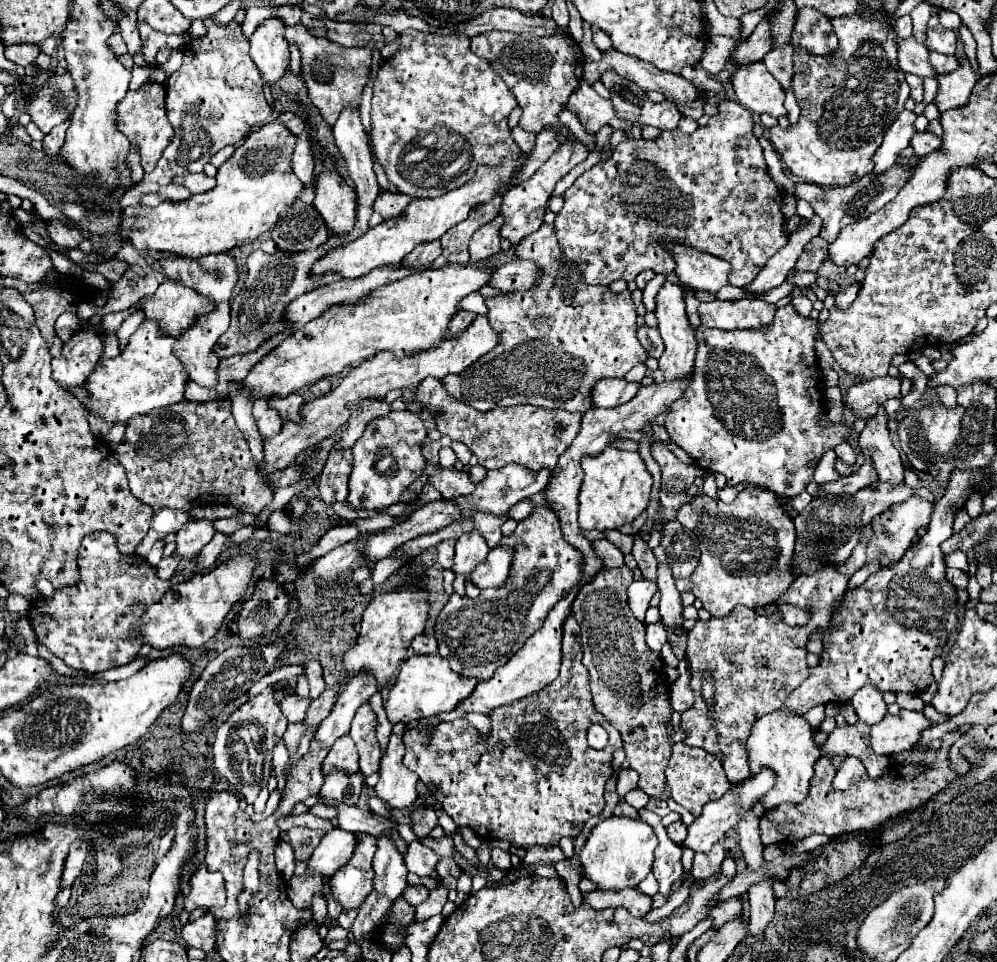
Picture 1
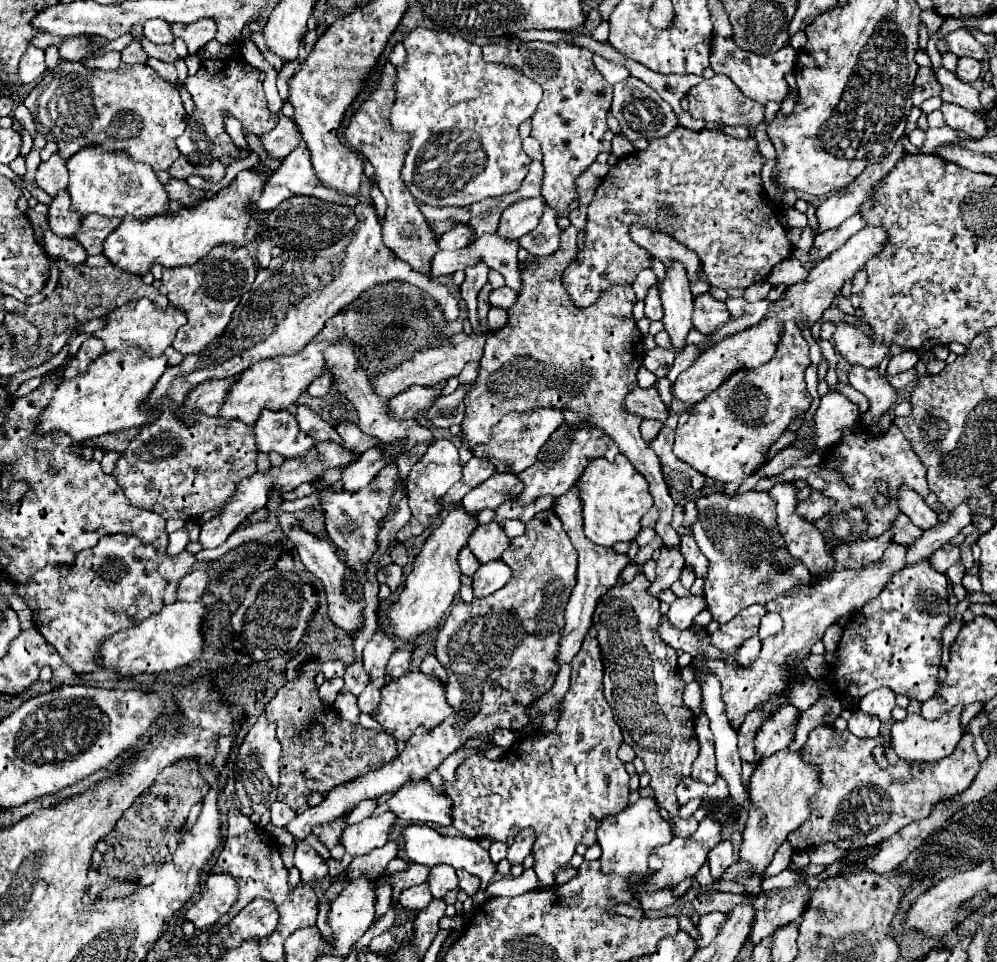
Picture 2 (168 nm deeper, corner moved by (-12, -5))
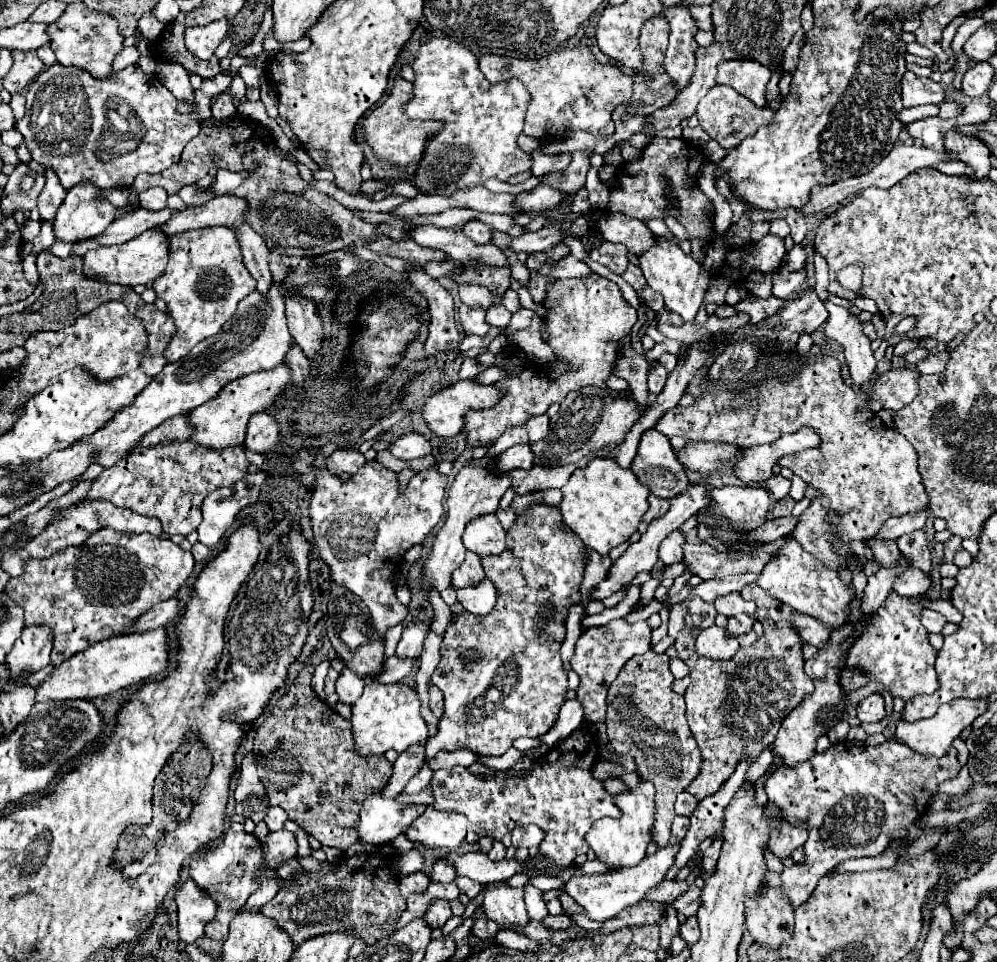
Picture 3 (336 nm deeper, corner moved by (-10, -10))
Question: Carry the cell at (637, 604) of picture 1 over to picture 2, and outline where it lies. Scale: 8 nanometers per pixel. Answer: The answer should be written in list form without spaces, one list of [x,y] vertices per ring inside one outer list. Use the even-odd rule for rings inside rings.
[[[661,548],[661,556],[657,560],[657,580],[649,586],[649,594],[657,596],[661,590],[671,588],[675,580],[679,580],[685,560],[679,548]]]

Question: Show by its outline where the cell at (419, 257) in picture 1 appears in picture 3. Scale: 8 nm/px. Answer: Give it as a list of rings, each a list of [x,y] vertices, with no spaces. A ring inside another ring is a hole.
[[[469,221],[463,227],[463,235],[469,237],[471,241],[475,241],[477,245],[483,245],[483,243],[491,241],[491,227],[481,221]]]

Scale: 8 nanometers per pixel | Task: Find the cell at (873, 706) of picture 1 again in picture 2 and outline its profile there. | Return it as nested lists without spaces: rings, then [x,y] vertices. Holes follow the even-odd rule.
[[[889,688],[873,690],[859,700],[859,710],[877,716],[881,722],[887,722],[891,718],[893,708],[895,708],[895,694]]]

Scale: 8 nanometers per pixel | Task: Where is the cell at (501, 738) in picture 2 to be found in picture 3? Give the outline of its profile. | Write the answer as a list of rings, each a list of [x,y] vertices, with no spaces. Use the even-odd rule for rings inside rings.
[[[520,737],[513,742],[513,747],[521,752],[526,752],[532,748],[539,747],[542,741],[529,737]]]

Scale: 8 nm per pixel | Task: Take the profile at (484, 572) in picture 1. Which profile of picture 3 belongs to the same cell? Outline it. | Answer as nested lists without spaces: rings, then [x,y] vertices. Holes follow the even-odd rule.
[[[483,579],[477,585],[457,589],[457,601],[473,615],[487,615],[495,607],[497,587],[493,585],[491,579]]]

